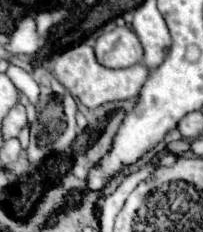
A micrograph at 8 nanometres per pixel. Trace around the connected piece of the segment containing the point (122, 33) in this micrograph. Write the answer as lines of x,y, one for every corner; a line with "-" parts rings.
122,26
100,34
94,44
94,54
106,68
128,68
142,62
144,50
132,28

